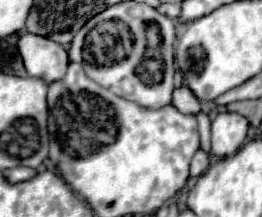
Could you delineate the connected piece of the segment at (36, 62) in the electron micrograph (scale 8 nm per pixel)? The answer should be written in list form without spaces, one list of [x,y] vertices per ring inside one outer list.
[[[23,34],[17,40],[17,50],[29,76],[43,78],[45,82],[63,78],[69,58],[65,48],[57,42],[51,42],[49,38],[37,34]]]

